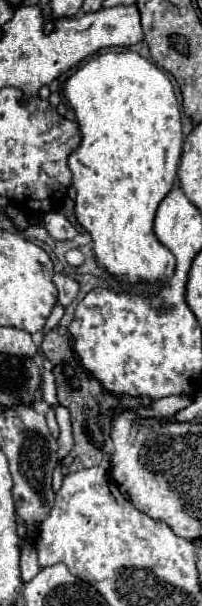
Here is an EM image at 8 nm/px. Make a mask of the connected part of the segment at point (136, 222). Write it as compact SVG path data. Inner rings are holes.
M106 51L86 61L62 83L62 95L76 115L82 141L70 153L68 167L76 189L76 219L92 235L94 255L112 275L124 281L164 281L172 275L176 257L154 235L152 223L160 201L174 187L184 135L181 107L168 75L136 51Z

